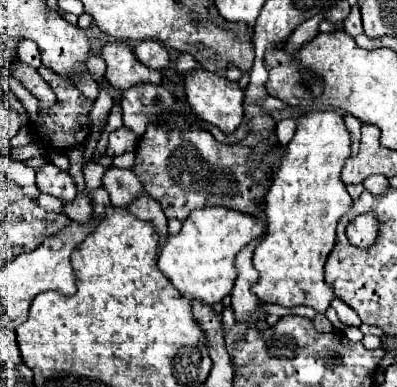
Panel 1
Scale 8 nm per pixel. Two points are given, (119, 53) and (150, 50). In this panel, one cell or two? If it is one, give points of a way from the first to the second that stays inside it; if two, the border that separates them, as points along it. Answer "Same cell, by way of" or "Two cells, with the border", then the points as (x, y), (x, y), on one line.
Two cells, with the border (133, 44), (136, 59), (139, 59), (140, 63), (146, 64), (149, 68), (161, 71)

